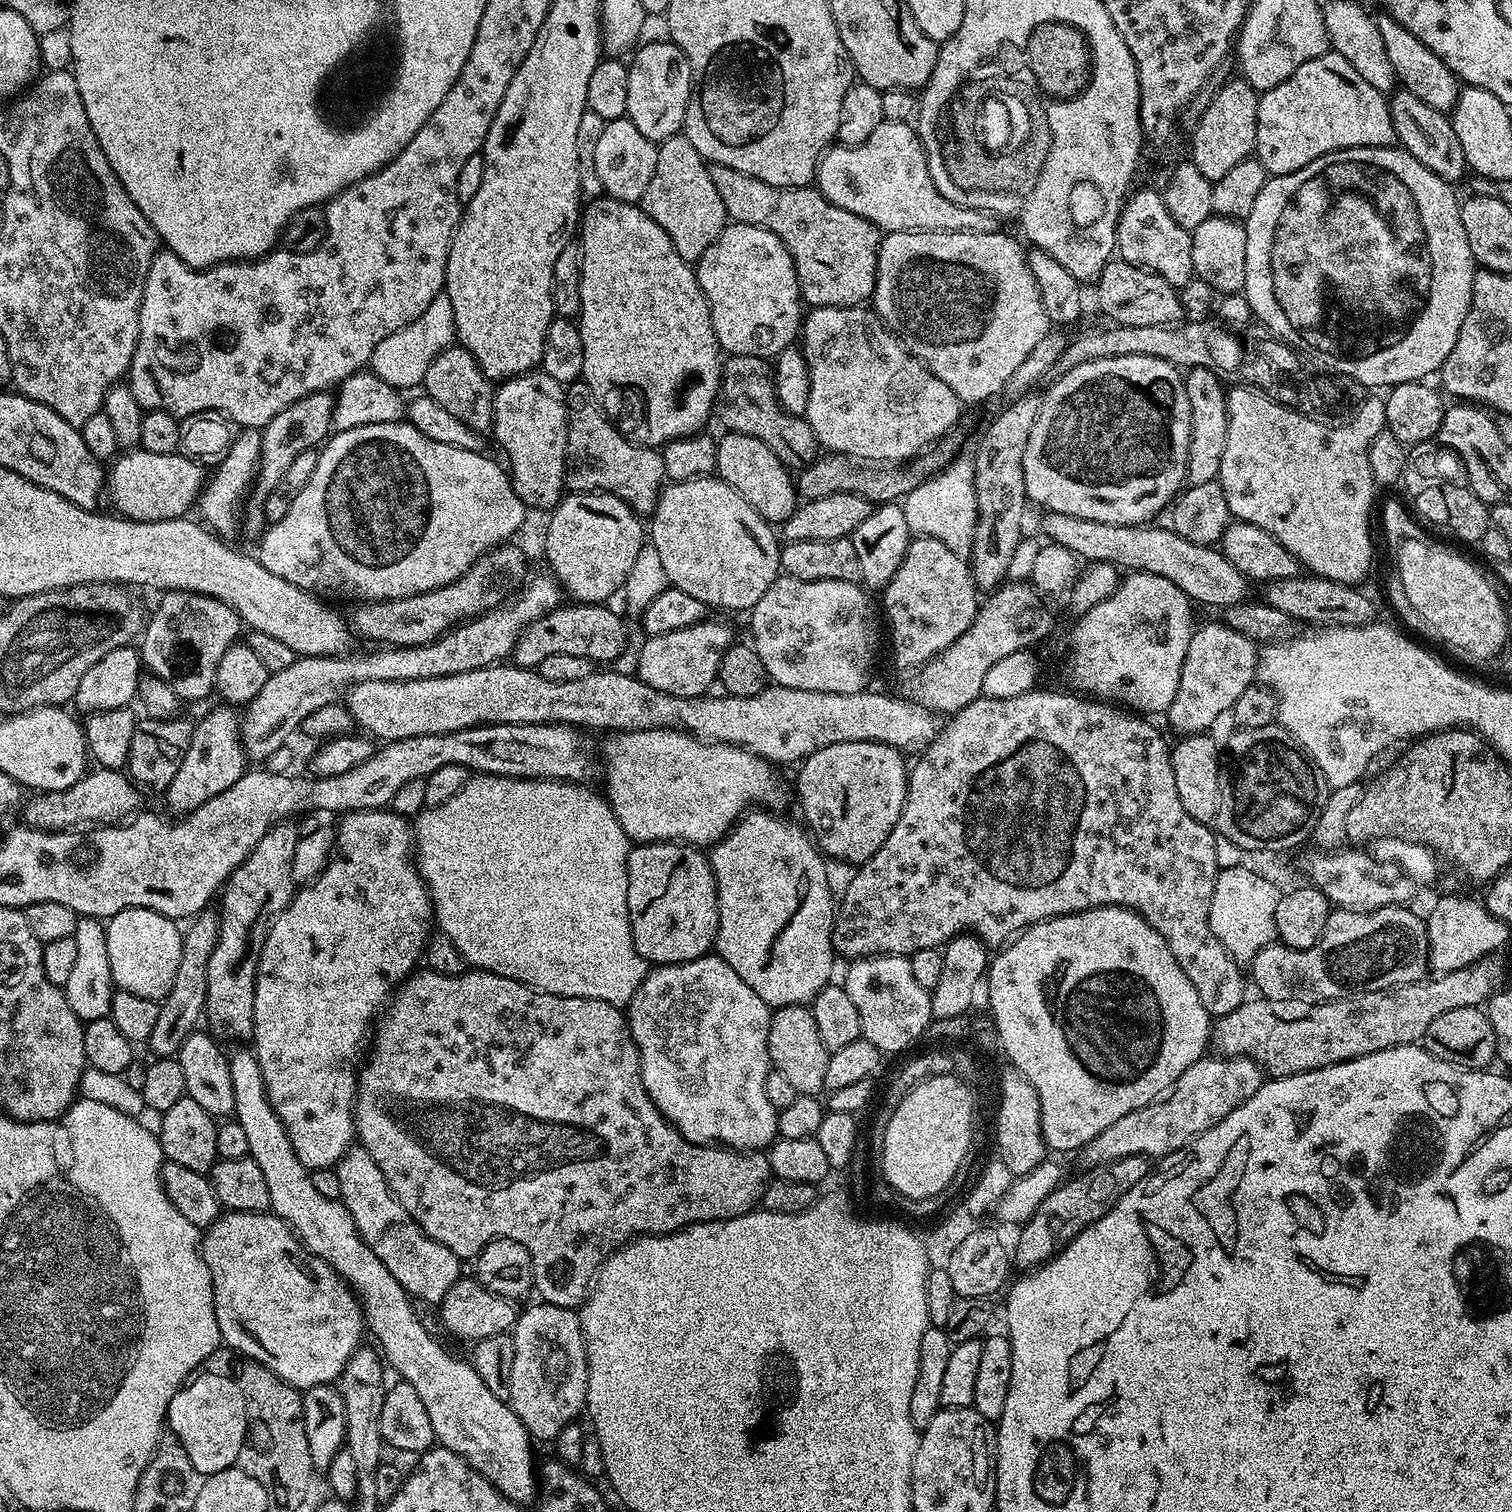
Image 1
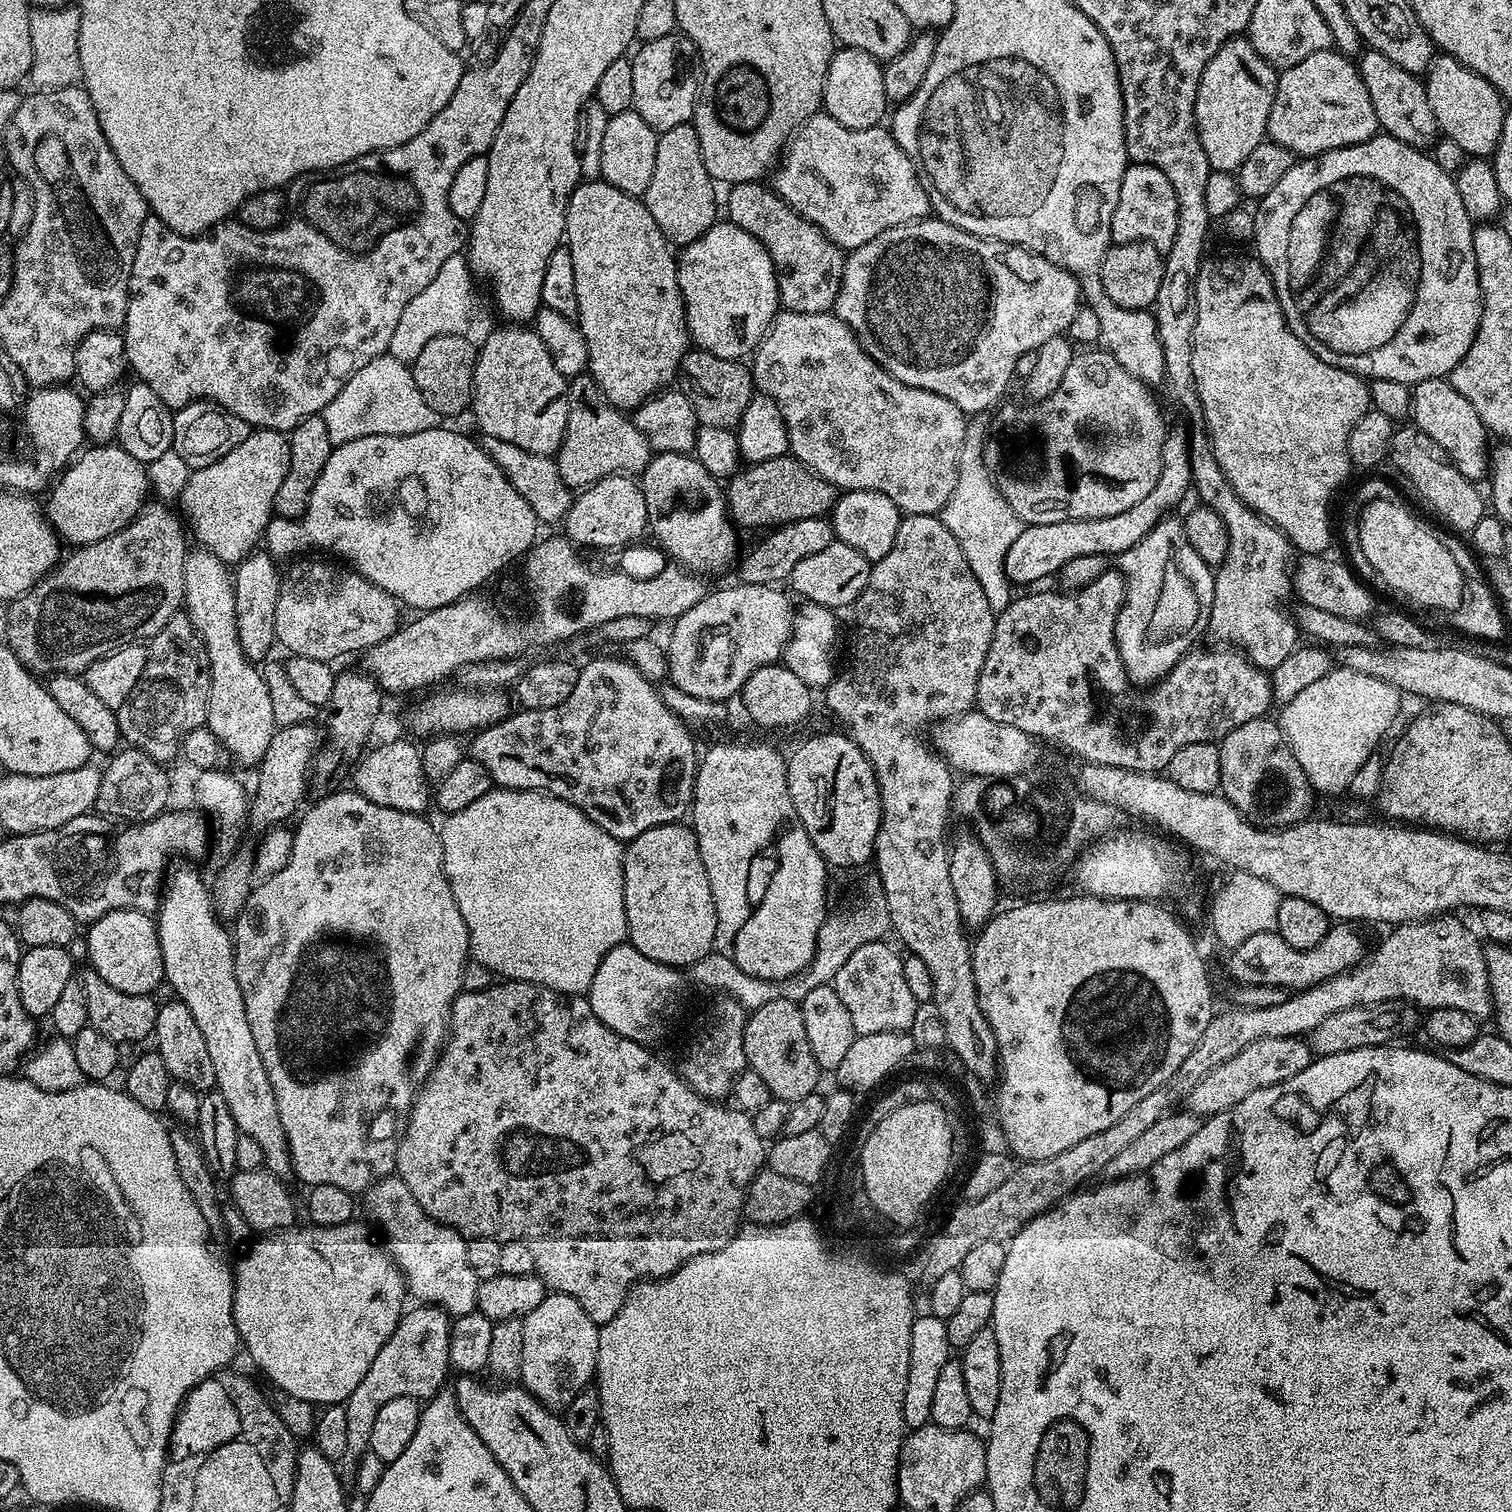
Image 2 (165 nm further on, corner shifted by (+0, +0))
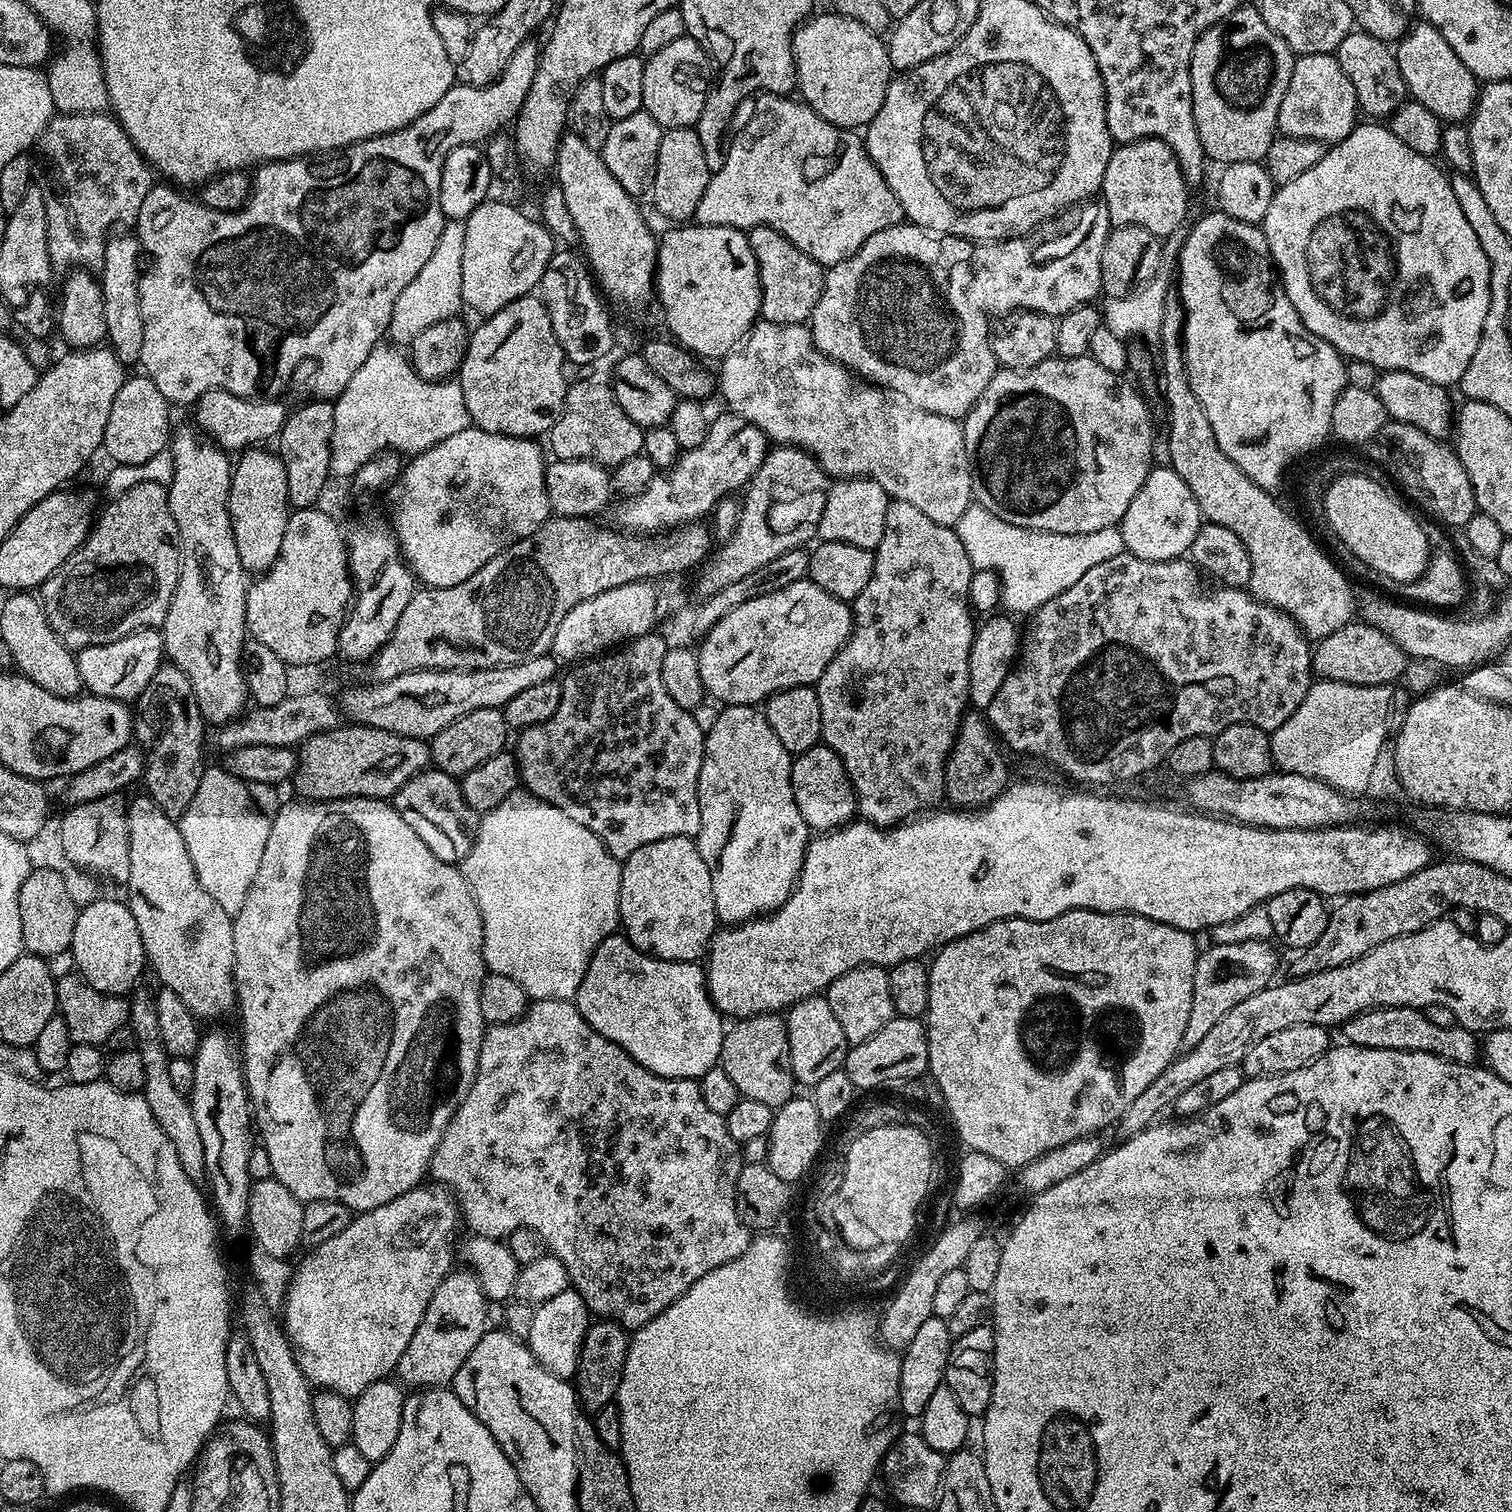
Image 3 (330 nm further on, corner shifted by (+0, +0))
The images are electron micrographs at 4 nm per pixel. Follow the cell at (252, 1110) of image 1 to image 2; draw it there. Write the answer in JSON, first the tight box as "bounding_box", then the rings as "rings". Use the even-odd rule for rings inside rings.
{"bounding_box":[155,867,293,1178],"rings":[[[173,867],[166,876],[166,887],[155,913],[156,929],[162,946],[162,962],[167,987],[172,987],[175,995],[194,1014],[194,1022],[202,1029],[202,1038],[206,1038],[206,1047],[214,1065],[216,1088],[226,1098],[226,1106],[230,1106],[230,1114],[234,1118],[240,1132],[250,1134],[262,1146],[264,1167],[274,1175],[288,1178],[293,1175],[292,1159],[288,1154],[288,1139],[282,1130],[282,1118],[278,1118],[278,1102],[274,1098],[274,1086],[270,1086],[270,1078],[266,1078],[266,1066],[262,1062],[262,1054],[258,1054],[258,1046],[254,1046],[254,1034],[250,1034],[250,1022],[246,1018],[246,1002],[242,998],[242,990],[238,986],[238,978],[234,974],[233,937],[220,918],[216,916],[212,906],[212,894],[209,885],[192,868]]]}

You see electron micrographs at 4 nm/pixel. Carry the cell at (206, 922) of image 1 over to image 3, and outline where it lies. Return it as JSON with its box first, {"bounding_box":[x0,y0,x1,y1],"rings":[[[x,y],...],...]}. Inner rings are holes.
{"bounding_box":[292,724,430,799],"rings":[[[350,724],[320,732],[299,747],[292,786],[303,799],[391,799],[404,783],[430,764],[430,748],[423,739],[399,736],[368,725]]]}

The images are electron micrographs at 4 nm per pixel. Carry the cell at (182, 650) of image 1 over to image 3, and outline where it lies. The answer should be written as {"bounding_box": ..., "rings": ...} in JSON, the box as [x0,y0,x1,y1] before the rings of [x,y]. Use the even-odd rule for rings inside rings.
{"bounding_box":[132,662,206,821],"rings":[[[165,662],[160,669],[150,678],[150,686],[142,690],[142,694],[134,701],[132,712],[132,735],[135,743],[143,748],[146,756],[143,787],[146,795],[158,806],[162,806],[162,814],[166,814],[171,820],[179,821],[186,814],[190,802],[194,802],[194,794],[198,794],[198,782],[202,782],[206,771],[204,764],[204,728],[199,708],[196,706],[196,697],[192,694],[190,678],[177,664]]]}

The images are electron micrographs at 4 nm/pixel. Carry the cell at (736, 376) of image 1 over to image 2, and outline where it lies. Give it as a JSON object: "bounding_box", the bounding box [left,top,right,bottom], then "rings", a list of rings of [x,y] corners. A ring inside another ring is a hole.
{"bounding_box":[679,350,754,429],"rings":[[[690,350],[680,364],[679,375],[688,379],[686,391],[694,406],[694,414],[703,426],[722,426],[735,429],[754,394],[752,373],[747,363],[728,360],[709,352]]]}

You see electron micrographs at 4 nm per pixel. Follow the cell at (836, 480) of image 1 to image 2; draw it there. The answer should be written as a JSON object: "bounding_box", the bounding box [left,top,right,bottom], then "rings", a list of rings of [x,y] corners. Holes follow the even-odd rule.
{"bounding_box":[726,454,838,529],"rings":[[[789,454],[739,471],[727,481],[726,499],[731,519],[741,529],[762,528],[766,524],[779,526],[802,518],[827,517],[837,502],[838,489]]]}

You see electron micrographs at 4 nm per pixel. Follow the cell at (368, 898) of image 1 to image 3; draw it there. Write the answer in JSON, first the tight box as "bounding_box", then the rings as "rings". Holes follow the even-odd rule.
{"bounding_box":[232,799,486,1213],"rings":[[[346,799],[346,800],[314,800],[298,802],[300,804],[281,803],[280,809],[271,817],[270,838],[266,838],[266,850],[262,850],[262,866],[258,866],[258,874],[254,874],[254,882],[246,894],[246,902],[242,910],[238,910],[232,921],[234,930],[234,970],[232,979],[236,982],[236,998],[240,1024],[244,1027],[244,1048],[242,1044],[242,1067],[244,1070],[244,1086],[248,1090],[250,1111],[258,1129],[259,1143],[270,1154],[270,1166],[275,1179],[290,1190],[301,1202],[325,1200],[326,1202],[342,1202],[342,1206],[352,1209],[353,1213],[369,1212],[378,1206],[386,1206],[394,1198],[406,1194],[411,1188],[421,1183],[423,1176],[429,1175],[432,1167],[432,1155],[446,1130],[446,1126],[454,1118],[458,1106],[466,1098],[470,1086],[478,1070],[478,1054],[482,1050],[482,1038],[486,1025],[482,1018],[482,982],[486,975],[484,966],[484,923],[478,910],[478,902],[466,882],[463,871],[455,864],[442,862],[442,858],[434,858],[430,846],[410,830],[410,822],[398,814],[391,803],[383,799]]]}

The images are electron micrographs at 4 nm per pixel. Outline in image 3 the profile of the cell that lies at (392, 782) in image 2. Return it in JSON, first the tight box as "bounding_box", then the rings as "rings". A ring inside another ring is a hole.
{"bounding_box":[392,768,478,865],"rings":[[[437,768],[425,769],[399,788],[392,797],[392,805],[410,822],[410,830],[430,846],[434,858],[459,865],[470,854],[476,837],[478,813],[466,806],[459,781]]]}

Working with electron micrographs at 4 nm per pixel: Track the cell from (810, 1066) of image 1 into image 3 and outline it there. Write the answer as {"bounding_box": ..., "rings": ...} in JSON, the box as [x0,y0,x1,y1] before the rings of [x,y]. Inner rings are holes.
{"bounding_box":[719,1012,798,1110],"rings":[[[763,1012],[737,1019],[733,1024],[736,1025],[733,1028],[731,1025],[724,1034],[719,1067],[730,1074],[741,1097],[766,1102],[766,1106],[773,1110],[781,1108],[786,1101],[793,1099],[798,1088],[790,1066],[790,1038],[785,1017],[774,1012]]]}

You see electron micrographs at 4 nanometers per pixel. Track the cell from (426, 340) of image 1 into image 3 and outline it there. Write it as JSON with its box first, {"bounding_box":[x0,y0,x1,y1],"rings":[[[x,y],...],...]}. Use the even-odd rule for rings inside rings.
{"bounding_box":[387,220,465,346],"rings":[[[448,220],[442,230],[442,238],[438,238],[438,246],[434,246],[434,254],[426,261],[426,266],[418,270],[418,274],[398,294],[398,302],[394,302],[394,314],[390,314],[390,326],[387,335],[393,341],[408,346],[422,330],[434,326],[434,322],[442,322],[446,318],[457,315],[463,305],[462,298],[462,250],[465,249],[465,221]]]}

